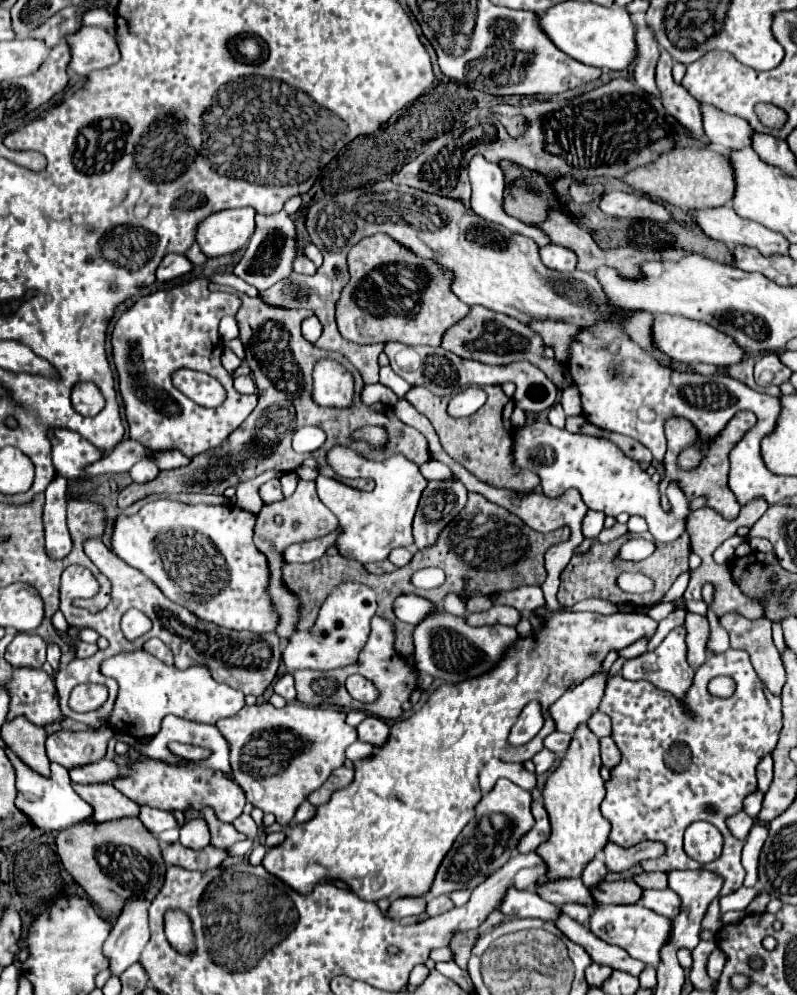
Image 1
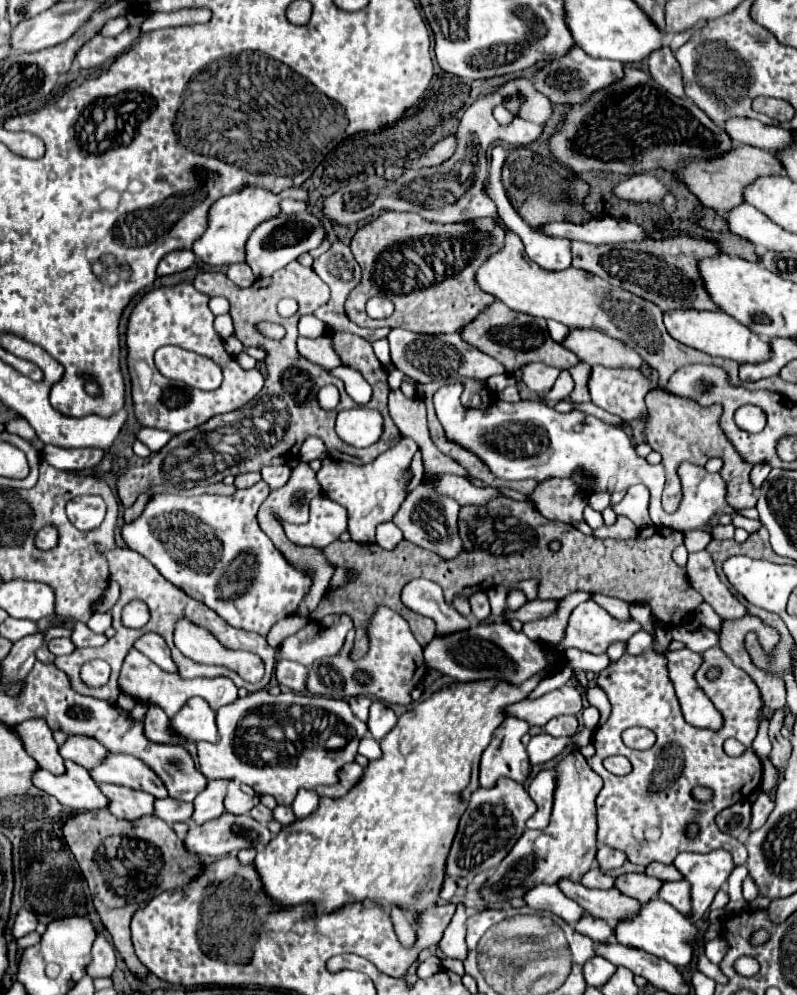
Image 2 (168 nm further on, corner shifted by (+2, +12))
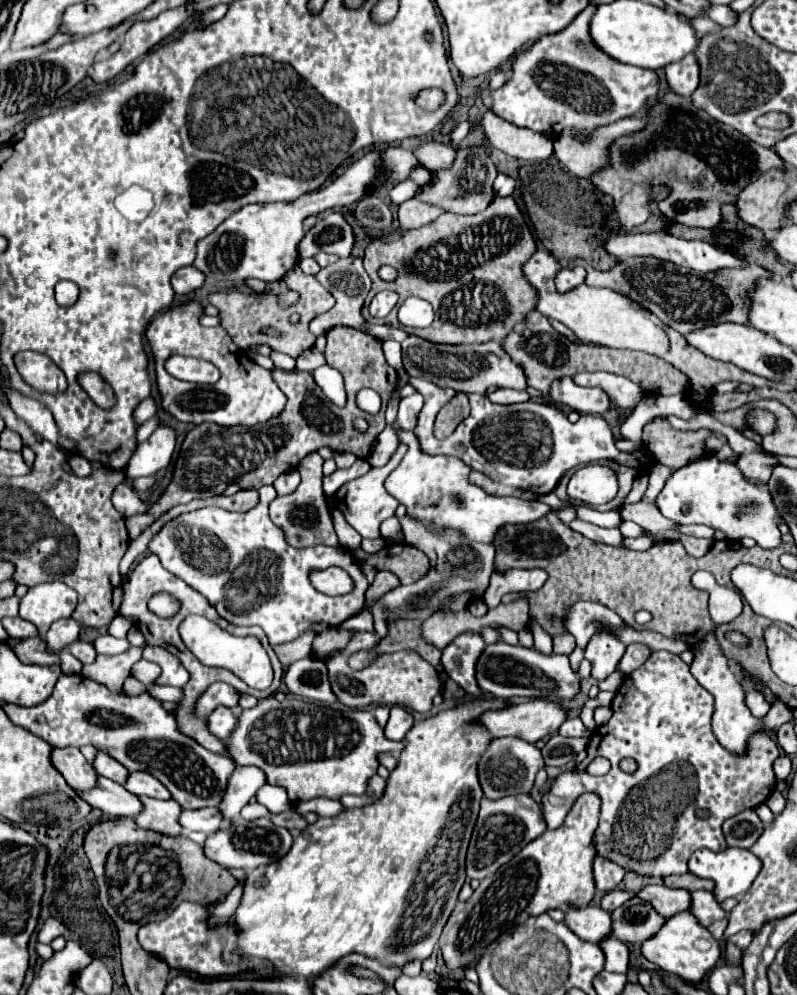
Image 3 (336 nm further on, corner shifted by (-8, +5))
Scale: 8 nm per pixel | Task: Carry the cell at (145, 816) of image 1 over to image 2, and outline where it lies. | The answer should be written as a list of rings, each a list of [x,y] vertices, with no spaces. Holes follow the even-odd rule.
[[[164,798],[164,800],[154,802],[154,816],[164,820],[166,824],[188,822],[192,810],[194,808],[190,802],[182,802],[182,800],[174,800],[174,798]]]

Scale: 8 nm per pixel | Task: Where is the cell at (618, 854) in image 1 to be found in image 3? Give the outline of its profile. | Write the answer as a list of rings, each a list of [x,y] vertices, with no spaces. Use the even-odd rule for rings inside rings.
[[[602,857],[594,859],[592,871],[594,871],[596,889],[602,891],[602,893],[616,889],[616,885],[622,881],[622,877],[626,873],[624,869],[620,869],[620,865],[612,865],[612,861],[604,861]]]

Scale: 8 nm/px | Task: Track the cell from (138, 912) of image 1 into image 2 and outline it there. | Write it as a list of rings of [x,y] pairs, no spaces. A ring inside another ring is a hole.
[[[98,936],[92,948],[92,962],[88,966],[88,974],[92,978],[112,976],[114,968],[116,968],[116,948],[104,936]]]

